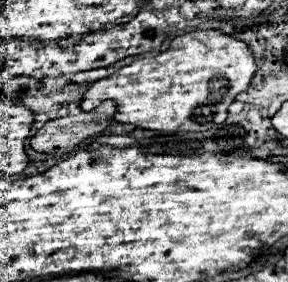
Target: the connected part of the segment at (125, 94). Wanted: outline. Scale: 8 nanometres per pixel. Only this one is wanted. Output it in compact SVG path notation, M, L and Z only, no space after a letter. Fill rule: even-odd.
M197 30L183 36L177 36L171 46L151 58L139 58L129 66L123 66L121 76L103 78L89 86L89 90L81 98L81 110L91 112L103 100L113 100L117 104L115 120L123 124L133 124L137 128L159 130L159 132L203 132L215 128L225 122L227 106L237 98L239 92L247 90L253 74L255 74L255 58L249 46L235 36L227 36L217 30Z

